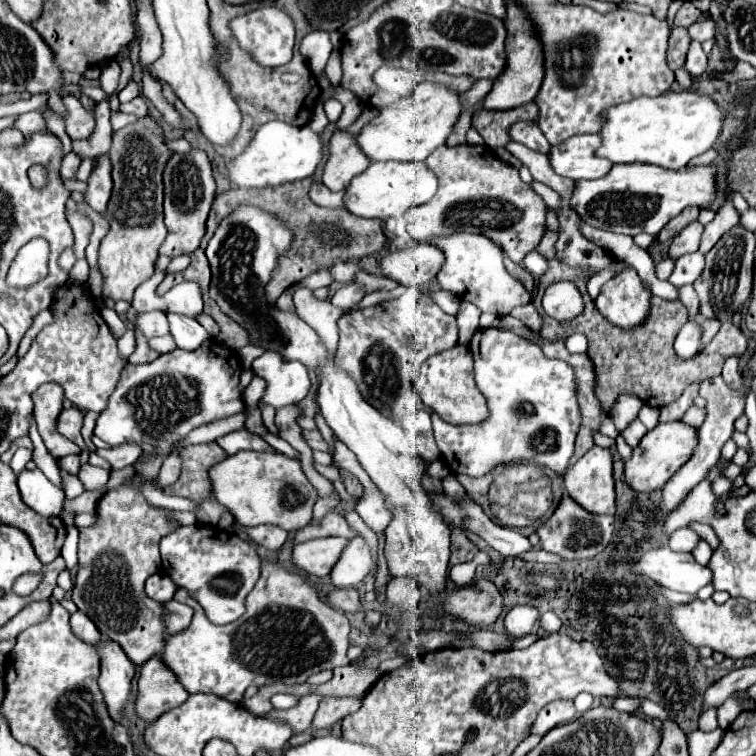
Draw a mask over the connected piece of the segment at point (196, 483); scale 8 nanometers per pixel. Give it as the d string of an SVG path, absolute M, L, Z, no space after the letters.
M201 443L185 447L181 451L181 457L183 457L181 477L177 483L165 487L163 493L187 497L201 503L211 491L209 469L223 461L227 453L217 443Z

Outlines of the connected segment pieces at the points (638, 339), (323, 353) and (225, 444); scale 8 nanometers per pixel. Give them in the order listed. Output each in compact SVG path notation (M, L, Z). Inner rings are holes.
M545 227L545 233L543 233L543 239L537 247L537 253L545 255L547 261L549 261L549 269L545 271L545 275L541 275L539 279L539 289L537 289L537 295L533 297L533 305L535 309L539 311L539 315L543 317L543 327L541 327L541 333L543 337L547 339L559 339L559 337L567 337L571 333L583 333L587 339L589 339L589 349L587 349L587 355L591 357L593 365L595 365L595 373L597 373L597 387L595 387L595 393L603 405L605 411L611 409L613 405L613 399L625 391L633 391L633 395L641 397L643 403L651 405L651 407L663 407L663 405L669 405L673 403L691 383L699 383L703 379L709 379L709 377L715 377L721 373L725 361L729 357L743 357L745 349L747 349L747 337L741 333L739 327L735 327L731 321L722 323L718 333L711 340L710 345L707 345L700 353L697 353L695 357L691 359L681 359L675 349L673 349L673 341L681 329L681 325L687 323L689 319L689 313L687 313L687 307L681 303L681 301L667 301L667 299L661 299L661 297L653 297L653 303L651 303L651 317L649 317L649 323L637 331L623 331L615 325L611 325L609 321L605 321L601 317L601 313L597 311L593 299L587 295L585 291L585 283L587 283L587 275L579 269L567 269L567 267L561 267L561 263L555 259L555 249L553 249L553 243L557 241L557 233L551 231L549 227ZM557 281L571 281L577 285L581 297L583 297L583 303L585 303L585 309L581 315L577 315L575 319L571 321L563 321L559 323L557 319L551 319L547 313L543 313L541 309L541 297L543 297L543 291L551 285L551 283L557 283Z
M239 205L239 207L237 207L237 209L233 211L233 213L229 213L229 215L227 215L227 217L225 217L225 219L221 221L221 225L219 225L219 229L215 231L215 235L211 237L211 241L209 241L209 245L207 245L207 249L205 249L205 253L207 253L207 259L209 259L209 265L211 265L211 285L209 285L209 297L213 297L213 301L215 301L217 305L219 305L219 309L221 309L221 313L225 313L225 315L227 315L227 317L231 317L233 321L237 321L237 323L239 323L239 325L241 325L241 327L243 327L243 329L245 329L247 333L249 333L249 345L255 345L255 347L261 347L263 351L275 351L275 353L279 353L279 355L281 355L281 357L283 357L285 361L301 361L301 363L303 363L303 365L305 365L305 367L307 367L309 371L313 371L313 373L315 373L315 377L317 377L317 381L319 381L319 389L317 389L317 405L319 405L319 409L321 409L321 415L323 415L323 419L325 419L325 423L327 423L327 425L329 425L329 427L333 429L333 433L335 433L335 437L339 437L339 439L341 439L341 441L343 441L343 443L345 443L345 445L347 445L347 447L349 447L349 449L351 449L351 451L353 451L353 453L357 455L357 459L359 459L359 463L361 463L361 467L363 467L363 469L367 471L367 475L369 475L369 477L373 479L373 483L375 483L375 485L377 485L377 487L379 487L379 489L383 491L383 495L387 497L387 503L389 503L389 509L393 509L393 519L391 519L391 523L389 523L389 527L385 529L385 535L387 535L387 545L385 545L385 555L387 555L387 561L389 561L389 569L391 569L391 573L393 573L393 577L407 577L407 579L413 579L413 581L415 581L415 583L417 583L419 587L427 587L427 591L431 591L431 593L439 593L439 591L445 591L445 589L447 589L447 581L449 581L449 579L447 579L447 571L449 571L449 533L451 533L451 529L449 529L449 527L447 527L447 525L445 525L445 523L441 521L441 517L439 517L437 513L433 513L433 511L431 511L431 505L429 505L429 499L427 499L427 493L425 493L425 489L423 489L423 485L421 485L421 477L423 477L423 467L421 467L421 461L419 461L419 457L423 461L425 461L425 459L423 459L423 457L419 455L419 451L415 449L415 443L413 443L413 433L407 433L407 431L405 431L405 427L409 425L409 417L411 417L411 415L415 415L415 413L417 413L417 409L421 409L421 411L427 411L427 421L429 421L429 425L431 425L431 429L433 429L432 421L431 421L431 413L433 411L431 411L429 408L425 407L423 403L421 403L421 399L419 399L418 393L409 393L409 391L412 391L413 389L413 382L419 379L419 375L421 375L421 369L417 369L417 377L415 377L415 379L411 379L411 387L409 387L409 389L405 389L405 391L403 391L403 393L401 393L400 395L400 396L408 395L408 404L406 402L406 406L404 405L404 409L402 410L404 411L404 414L396 414L396 416L395 415L393 416L393 407L391 407L391 417L387 417L387 415L383 415L383 413L379 413L377 409L373 409L373 407L371 407L371 405L369 405L369 403L367 403L367 401L365 401L365 399L361 397L361 391L357 389L357 383L353 381L353 377L349 377L349 373L345 373L345 369L341 369L341 367L337 365L337 361L335 361L335 353L331 353L331 351L329 351L329 349L327 349L327 347L323 345L323 341L321 341L321 337L319 337L319 333L317 333L317 331L315 331L313 327L309 327L309 325L307 325L307 323L305 323L305 321L303 321L303 319L301 319L301 317L299 317L299 315L297 315L295 311L283 311L283 309L279 309L277 305L269 305L269 301L267 301L267 297L265 297L265 285L267 285L267 283L271 281L271 277L273 277L273 273L275 273L275 269L277 269L277 261L279 261L279 257L283 257L283 253L291 249L291 241L293 241L293 231L291 231L291 229L287 227L287 223L285 223L283 219L279 219L277 215L273 215L273 213L269 213L269 211L265 211L265 209L257 209L255 205Z
M237 429L233 433L227 433L217 439L217 443L229 453L235 455L237 451L243 449L253 449L253 451L271 451L271 447L255 433L249 433L247 429Z

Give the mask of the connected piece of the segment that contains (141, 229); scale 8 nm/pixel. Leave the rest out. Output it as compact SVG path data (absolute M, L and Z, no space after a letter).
M143 117L137 125L129 125L121 131L117 131L113 135L113 145L109 151L111 163L113 163L113 195L107 207L107 221L111 223L109 233L103 237L101 241L101 249L99 249L99 267L105 275L103 281L103 295L111 297L113 301L131 301L133 291L139 283L143 283L145 279L149 279L153 275L153 263L157 257L157 249L163 243L167 229L163 223L163 181L161 181L161 173L163 167L169 159L171 151L165 145L165 139L157 127L157 123L151 117Z

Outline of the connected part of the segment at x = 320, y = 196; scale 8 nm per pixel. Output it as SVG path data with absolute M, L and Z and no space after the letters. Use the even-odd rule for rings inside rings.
M315 177L315 183L311 185L311 191L309 191L309 197L321 205L321 207L333 207L333 209L345 209L345 203L343 203L343 193L345 191L331 191L327 189L319 177Z

